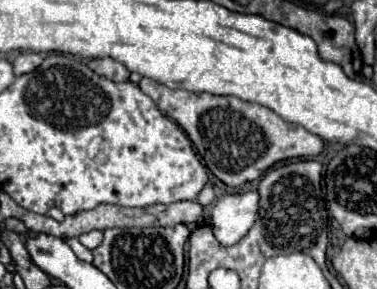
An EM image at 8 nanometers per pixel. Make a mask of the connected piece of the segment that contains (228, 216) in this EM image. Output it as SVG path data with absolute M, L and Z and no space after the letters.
M227 194L211 208L211 228L217 242L225 248L237 244L253 226L259 208L259 194Z

